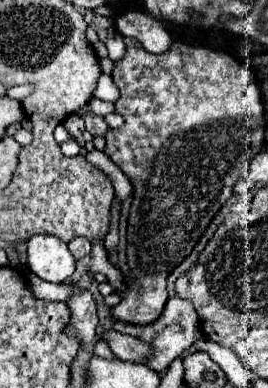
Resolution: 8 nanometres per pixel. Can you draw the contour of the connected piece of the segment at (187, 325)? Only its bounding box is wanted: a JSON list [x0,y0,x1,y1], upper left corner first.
[112,298,200,372]

